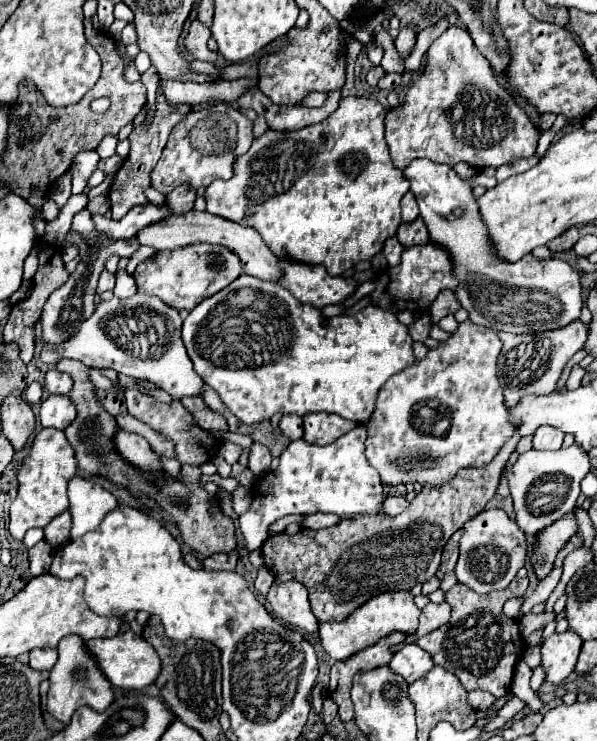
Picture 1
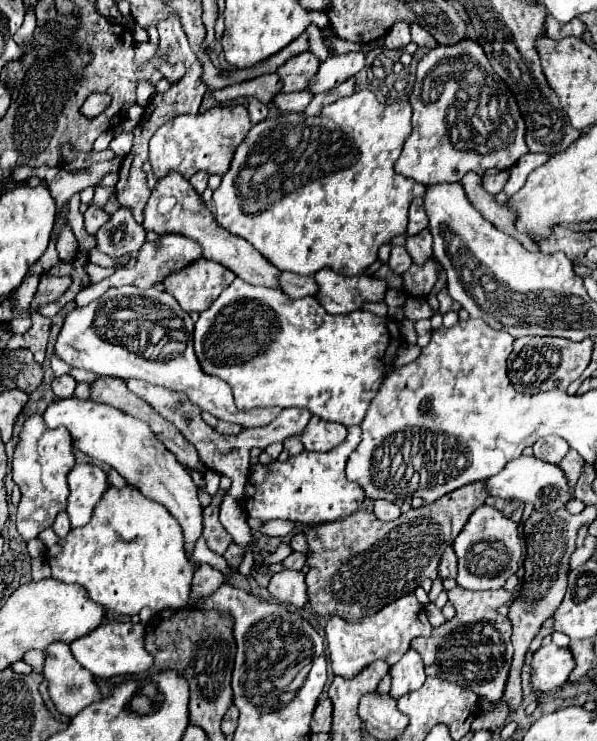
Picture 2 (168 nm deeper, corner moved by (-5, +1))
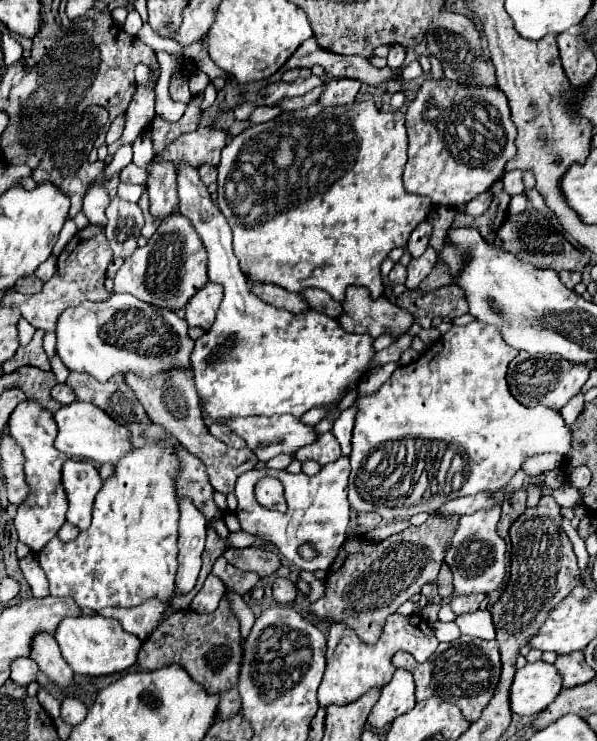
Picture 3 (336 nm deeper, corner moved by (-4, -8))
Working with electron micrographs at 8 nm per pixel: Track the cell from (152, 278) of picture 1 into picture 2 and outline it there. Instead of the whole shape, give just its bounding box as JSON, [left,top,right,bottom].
[162,259,236,311]

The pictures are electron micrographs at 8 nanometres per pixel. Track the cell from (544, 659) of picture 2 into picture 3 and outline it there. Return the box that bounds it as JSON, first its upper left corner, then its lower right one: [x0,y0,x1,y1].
[511,660,561,716]

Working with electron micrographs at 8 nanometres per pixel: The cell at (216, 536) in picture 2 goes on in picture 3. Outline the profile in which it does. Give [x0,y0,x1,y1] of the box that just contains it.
[213,556,259,596]

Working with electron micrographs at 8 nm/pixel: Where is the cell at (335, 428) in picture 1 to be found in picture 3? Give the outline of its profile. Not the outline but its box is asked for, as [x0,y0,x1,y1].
[295,432,341,466]

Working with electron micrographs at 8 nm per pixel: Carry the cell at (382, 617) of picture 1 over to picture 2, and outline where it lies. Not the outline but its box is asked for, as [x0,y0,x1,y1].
[325,595,432,677]

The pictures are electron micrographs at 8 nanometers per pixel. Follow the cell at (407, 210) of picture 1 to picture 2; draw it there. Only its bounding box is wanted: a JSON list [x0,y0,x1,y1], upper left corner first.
[408,199,428,235]

